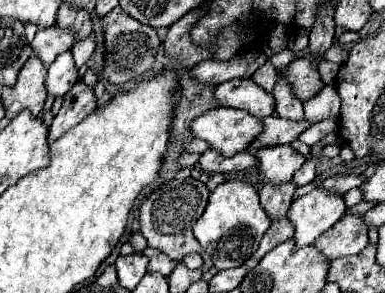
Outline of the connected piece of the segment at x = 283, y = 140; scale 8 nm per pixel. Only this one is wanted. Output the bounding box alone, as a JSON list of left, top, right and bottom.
[249,117,311,153]

